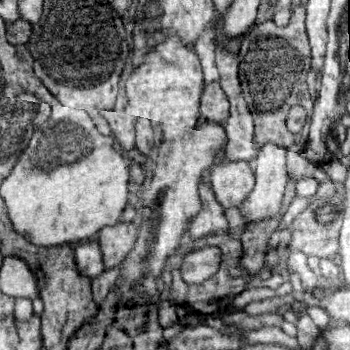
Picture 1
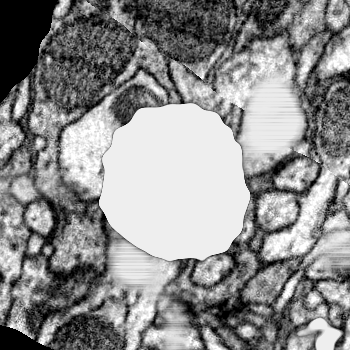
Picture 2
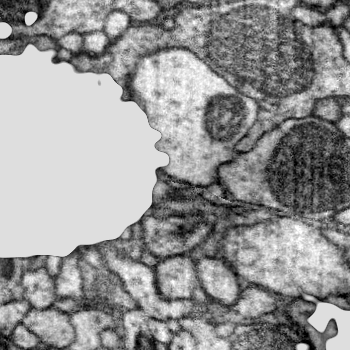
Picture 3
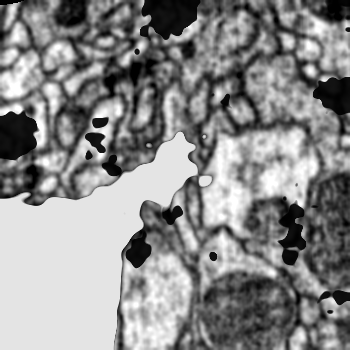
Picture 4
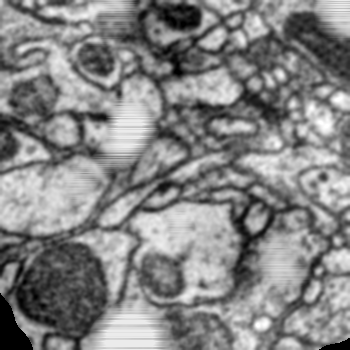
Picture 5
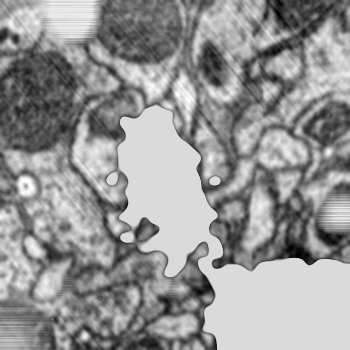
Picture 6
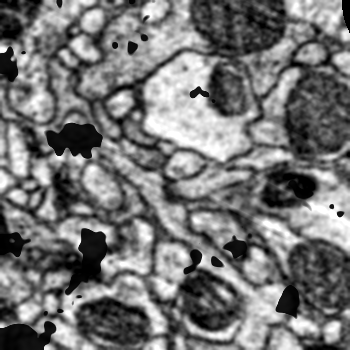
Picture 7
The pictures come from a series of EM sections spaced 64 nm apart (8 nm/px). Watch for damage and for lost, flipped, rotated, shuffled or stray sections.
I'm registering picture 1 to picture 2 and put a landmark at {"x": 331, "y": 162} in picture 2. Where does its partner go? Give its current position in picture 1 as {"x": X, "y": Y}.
{"x": 266, "y": 126}

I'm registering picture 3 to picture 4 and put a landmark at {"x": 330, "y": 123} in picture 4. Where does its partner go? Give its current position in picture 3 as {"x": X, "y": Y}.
{"x": 151, "y": 36}

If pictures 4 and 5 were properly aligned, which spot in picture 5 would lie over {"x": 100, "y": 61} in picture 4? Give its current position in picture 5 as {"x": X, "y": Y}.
{"x": 258, "y": 67}

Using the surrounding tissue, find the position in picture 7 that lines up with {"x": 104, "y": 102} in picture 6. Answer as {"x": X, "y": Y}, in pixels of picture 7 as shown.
{"x": 240, "y": 82}

